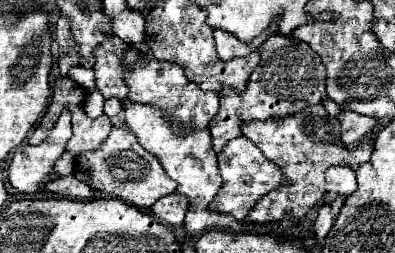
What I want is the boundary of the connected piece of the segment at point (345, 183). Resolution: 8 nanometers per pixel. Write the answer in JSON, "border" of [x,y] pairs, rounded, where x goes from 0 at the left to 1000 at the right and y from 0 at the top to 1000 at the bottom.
{"border":[[[833,660],[823,708],[828,708],[828,755],[843,755],[853,771],[878,779],[904,747],[899,676],[889,660]]]}

